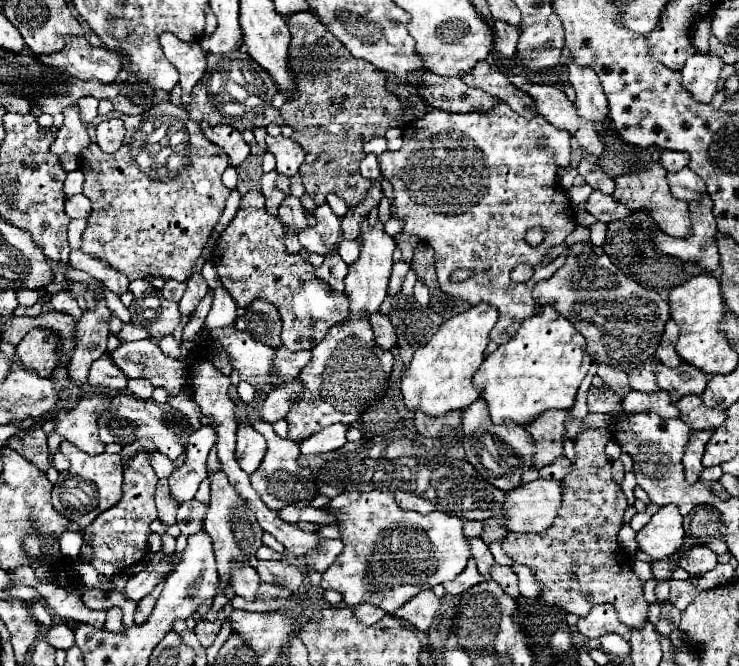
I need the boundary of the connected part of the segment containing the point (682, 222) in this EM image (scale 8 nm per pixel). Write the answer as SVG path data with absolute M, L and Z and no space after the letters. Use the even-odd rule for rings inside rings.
M654 162L650 166L646 166L644 170L632 172L632 174L622 174L616 178L616 190L614 190L614 200L626 204L628 210L634 212L648 212L650 218L658 224L658 228L672 236L672 238L686 238L690 236L690 212L688 212L688 202L684 200L676 200L670 194L668 182L666 182L666 170L662 168L660 162Z

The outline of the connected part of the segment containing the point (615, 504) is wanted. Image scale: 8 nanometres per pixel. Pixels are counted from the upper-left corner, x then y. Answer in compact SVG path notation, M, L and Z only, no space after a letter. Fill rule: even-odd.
M606 428L584 430L574 436L576 458L572 470L562 480L562 504L558 506L554 524L538 534L508 532L500 546L514 562L532 570L542 588L538 600L544 604L578 616L590 612L592 606L612 604L622 624L642 628L642 624L648 622L648 602L642 594L642 580L632 572L630 560L620 560L620 554L616 555L620 549L616 536L628 504L622 488L612 480L612 462L605 454L611 436Z

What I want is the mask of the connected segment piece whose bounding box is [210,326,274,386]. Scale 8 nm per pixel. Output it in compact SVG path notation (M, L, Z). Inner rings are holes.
M236 326L214 328L210 330L210 336L228 352L228 360L232 362L232 368L238 370L240 380L252 386L270 382L274 348L254 340L246 332L236 330Z

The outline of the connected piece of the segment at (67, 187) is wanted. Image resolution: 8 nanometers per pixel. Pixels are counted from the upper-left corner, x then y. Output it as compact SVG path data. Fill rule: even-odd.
M74 170L74 172L68 172L68 178L64 182L64 194L70 198L74 194L78 194L82 190L82 184L84 184L84 174L80 170Z

